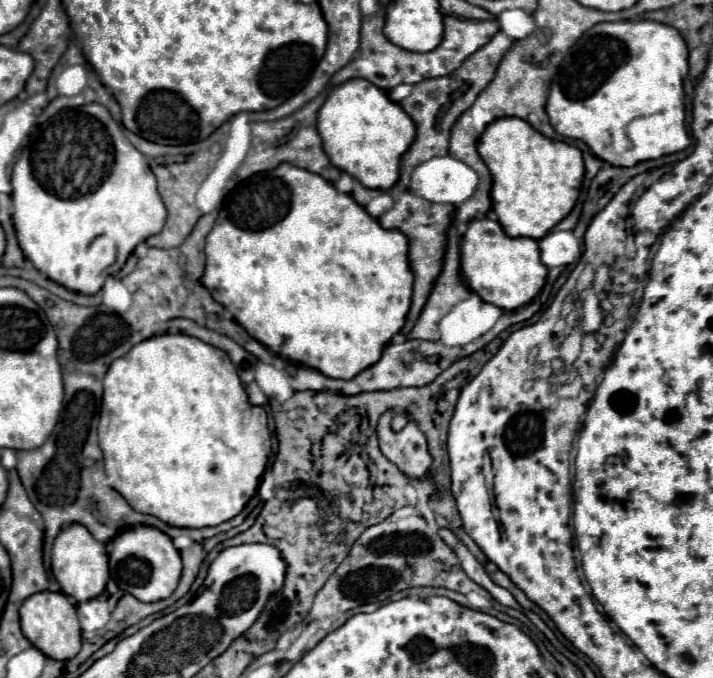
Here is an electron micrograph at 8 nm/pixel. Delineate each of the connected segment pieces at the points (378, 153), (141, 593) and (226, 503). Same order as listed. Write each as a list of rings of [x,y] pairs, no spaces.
[[[352,78],[328,94],[318,110],[316,128],[330,162],[372,190],[390,190],[396,184],[400,156],[416,134],[412,118],[386,92],[364,78]]]
[[[132,526],[122,530],[114,540],[106,544],[110,556],[110,576],[128,594],[142,602],[156,602],[168,598],[180,580],[182,560],[174,548],[170,536],[154,526]]]
[[[162,334],[162,336],[152,336],[140,344],[136,344],[128,354],[122,358],[116,358],[104,376],[104,398],[102,398],[102,410],[100,410],[100,424],[98,424],[98,442],[104,452],[104,466],[106,466],[106,476],[108,484],[120,492],[126,502],[144,514],[156,516],[162,522],[178,528],[204,528],[204,526],[218,526],[236,514],[246,506],[246,502],[254,496],[258,490],[260,478],[264,474],[264,468],[268,464],[270,456],[270,432],[268,432],[268,418],[264,408],[254,406],[248,402],[246,390],[240,382],[240,376],[230,362],[228,354],[222,352],[216,346],[210,346],[194,336],[188,334]]]

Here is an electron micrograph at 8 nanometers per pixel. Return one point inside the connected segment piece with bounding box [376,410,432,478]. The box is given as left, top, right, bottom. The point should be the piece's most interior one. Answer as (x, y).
(407, 449)

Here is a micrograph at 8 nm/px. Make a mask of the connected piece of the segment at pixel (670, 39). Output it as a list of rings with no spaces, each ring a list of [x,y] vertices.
[[[654,20],[600,22],[592,26],[570,48],[568,56],[552,80],[552,102],[548,96],[546,112],[552,128],[566,136],[586,142],[592,152],[612,166],[634,166],[644,160],[682,152],[690,138],[684,126],[684,80],[688,76],[688,46],[680,32]]]

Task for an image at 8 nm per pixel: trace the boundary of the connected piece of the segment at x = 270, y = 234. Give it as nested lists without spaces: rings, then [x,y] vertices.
[[[288,162],[280,164],[278,168],[270,172],[260,172],[244,182],[240,182],[224,200],[224,206],[216,218],[216,224],[212,232],[206,238],[206,272],[202,276],[202,284],[210,290],[212,297],[218,304],[230,310],[234,320],[246,328],[246,332],[268,346],[274,354],[282,358],[290,358],[294,362],[306,364],[310,368],[316,368],[324,376],[330,378],[344,378],[350,380],[364,368],[376,364],[380,360],[384,346],[390,342],[390,338],[400,332],[406,320],[406,312],[410,308],[412,298],[412,272],[408,266],[408,238],[398,230],[386,230],[378,224],[376,218],[372,218],[360,204],[354,202],[350,194],[338,192],[328,180],[324,180],[318,174],[312,174],[304,168],[292,166]]]

